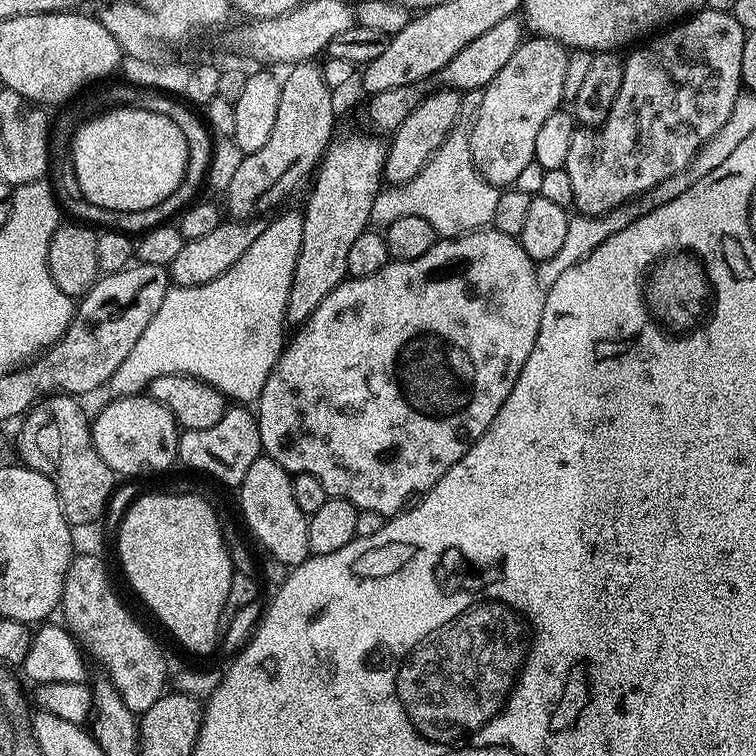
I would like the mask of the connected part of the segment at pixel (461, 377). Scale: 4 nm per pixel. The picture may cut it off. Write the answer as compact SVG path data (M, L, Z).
M485 226L474 232L466 232L463 236L437 239L435 246L430 250L426 250L426 254L422 254L422 258L392 260L386 266L382 266L382 270L378 270L378 274L370 274L366 278L346 278L343 280L338 287L330 290L330 294L326 294L326 298L322 298L322 302L318 302L318 310L314 310L314 314L310 314L310 318L295 329L296 334L293 338L291 335L291 338L285 343L284 350L276 360L276 365L270 374L270 378L266 378L266 386L262 386L262 394L258 401L258 407L260 407L258 423L260 426L260 446L263 455L270 457L274 462L278 462L278 466L285 468L289 474L298 472L314 474L314 478L318 478L318 482L322 482L322 486L328 491L329 497L349 500L362 512L374 510L378 514L385 516L385 518L397 515L413 498L429 492L442 478L442 474L446 474L446 470L450 470L450 466L454 466L454 462L458 462L462 458L462 454L466 454L466 450L470 450L470 446L474 446L474 442L478 438L482 438L482 434L488 429L490 422L494 422L498 410L502 410L502 402L506 402L510 390L514 390L514 382L518 382L518 374L522 374L522 366L526 366L526 358L530 358L530 350L534 350L534 342L538 338L538 330L542 322L546 289L538 278L536 265L537 261L531 260L526 254L526 250L522 250L517 237L510 234L502 234L497 228Z

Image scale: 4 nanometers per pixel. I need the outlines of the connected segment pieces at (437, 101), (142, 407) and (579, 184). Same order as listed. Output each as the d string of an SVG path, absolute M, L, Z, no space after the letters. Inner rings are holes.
M447 86L441 89L441 92L432 92L429 96L427 93L420 104L414 106L414 110L410 110L406 122L402 122L402 126L398 126L398 130L391 133L386 144L388 153L384 159L384 180L389 185L405 184L410 182L410 178L418 175L460 119L461 93Z
M147 394L118 396L109 401L97 416L91 417L90 423L94 446L117 477L152 476L177 463L182 429L162 402Z
M705 7L644 42L649 44L633 47L629 51L633 52L623 57L624 73L608 116L597 128L577 127L564 163L566 174L570 174L570 187L574 190L572 202L579 215L606 214L686 170L702 145L726 126L726 118L730 118L730 110L734 110L734 102L740 97L745 35L744 28L738 26L731 12Z

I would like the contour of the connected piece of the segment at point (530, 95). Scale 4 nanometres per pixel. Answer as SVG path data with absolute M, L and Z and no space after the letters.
M544 37L525 39L524 43L520 45L520 48L514 50L514 58L510 58L510 62L506 62L506 66L502 66L502 70L498 70L498 74L494 74L491 82L480 92L480 104L476 108L475 116L470 121L468 137L470 138L470 154L472 155L474 166L479 170L486 182L497 186L515 185L518 174L522 174L525 166L530 166L534 163L534 142L538 138L538 130L542 126L542 122L546 122L546 118L550 118L550 114L558 111L564 100L562 86L566 82L566 66L568 65L569 55L569 49L565 48L559 40L547 40Z

